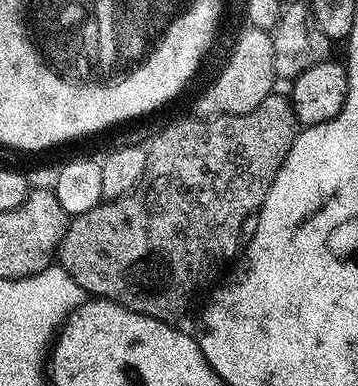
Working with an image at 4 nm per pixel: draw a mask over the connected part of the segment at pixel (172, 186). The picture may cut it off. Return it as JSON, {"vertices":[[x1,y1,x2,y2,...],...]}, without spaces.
{"vertices":[[280,92,268,94,259,104,259,108,251,108,246,114,222,114,220,118,200,119,196,116,181,118,170,126,165,126,150,142,147,142,147,168,143,172,141,181,133,189,132,194,117,198,114,202,105,202,102,205,91,208,91,212,83,212,70,217,69,227,65,230,65,236,59,247,59,265,79,284,86,295,106,298,112,302,118,302,123,308,127,308,136,314,157,318,160,322,172,323,185,310,189,297,200,286,205,286,221,270,224,262,229,262,239,254,239,228,247,216,260,211,263,200,279,172,283,168,283,160,287,160,287,152,291,152,291,144,295,144,299,133,299,123,293,111,292,101,285,98]]}

